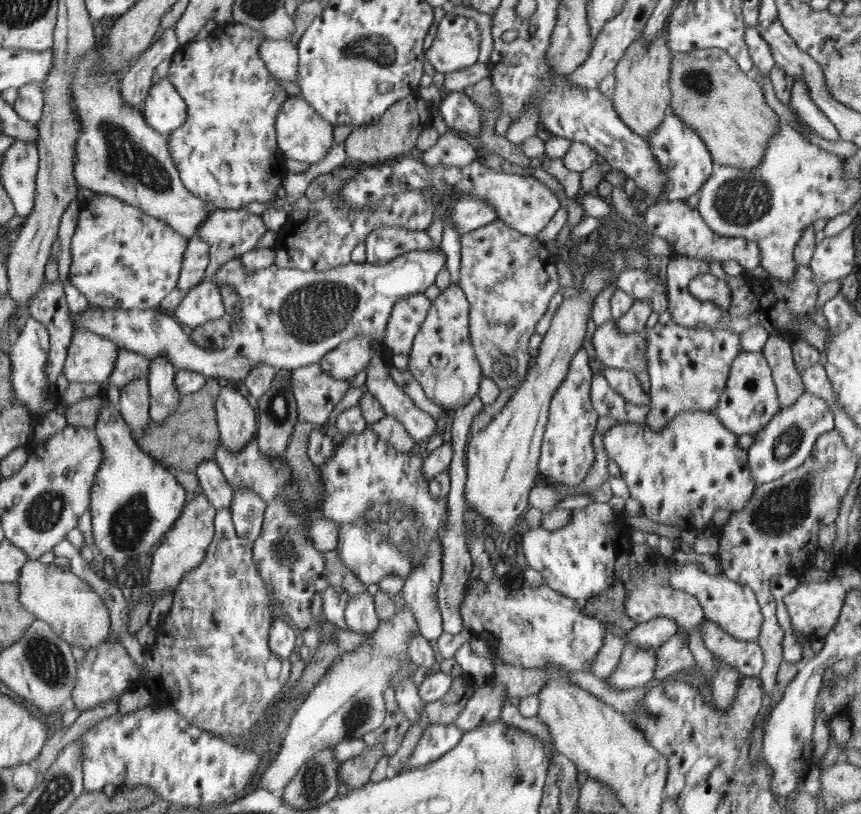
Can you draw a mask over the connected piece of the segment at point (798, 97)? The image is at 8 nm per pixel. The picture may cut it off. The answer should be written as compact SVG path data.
M802 79L794 80L789 106L803 119L803 122L806 122L812 130L826 140L837 141L840 139L838 128L812 101L808 87Z

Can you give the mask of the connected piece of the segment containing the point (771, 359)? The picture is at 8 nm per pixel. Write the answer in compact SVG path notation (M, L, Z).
M769 336L762 354L770 364L772 379L778 388L778 402L783 407L794 404L805 391L805 384L793 362L789 342L783 337Z

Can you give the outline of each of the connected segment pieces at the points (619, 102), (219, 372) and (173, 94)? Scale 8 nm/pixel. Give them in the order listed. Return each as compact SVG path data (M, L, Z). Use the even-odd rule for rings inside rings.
M668 24L662 28L656 40L646 40L640 34L616 66L612 102L618 116L643 138L654 135L670 111L673 99L672 89L669 86L672 66L673 50L669 46Z
M412 250L406 252L390 262L384 264L353 263L342 265L340 267L332 267L328 270L318 271L312 269L304 271L297 268L278 268L276 264L272 264L264 270L254 272L252 276L246 272L246 266L242 264L242 258L234 258L228 260L226 264L220 266L214 274L214 281L220 286L228 285L239 295L241 303L241 312L238 317L230 319L231 328L234 330L234 337L230 344L218 350L206 349L200 345L196 345L185 333L185 329L174 318L166 316L164 312L156 312L156 310L123 310L123 309L98 309L90 306L89 310L82 316L72 316L71 322L76 330L88 330L93 334L105 337L107 340L115 341L120 348L136 352L150 361L165 357L172 362L175 372L188 371L202 374L207 377L218 377L223 382L240 386L246 376L256 368L258 364L270 364L276 370L290 370L306 367L319 363L334 348L350 340L357 332L372 332L373 341L379 350L376 350L375 356L371 359L370 370L368 371L366 387L368 391L378 400L386 415L394 417L408 435L416 442L430 438L436 430L436 420L430 413L414 404L414 401L406 394L401 385L392 380L389 376L389 370L392 366L392 354L389 349L385 349L384 337L385 329L388 327L390 315L393 308L402 299L418 295L422 291L426 291L431 284L436 283L437 276L444 270L448 262L448 258L444 250ZM360 294L360 310L366 308L366 316L364 316L364 324L356 331L357 325L354 324L354 312L356 312L357 295Z
M167 78L160 79L150 88L142 112L150 127L169 136L188 119L188 105Z

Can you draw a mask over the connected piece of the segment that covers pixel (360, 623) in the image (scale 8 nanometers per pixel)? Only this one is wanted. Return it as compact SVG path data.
M373 590L364 591L348 599L345 622L350 631L368 634L380 626L381 621L376 614L373 594Z

